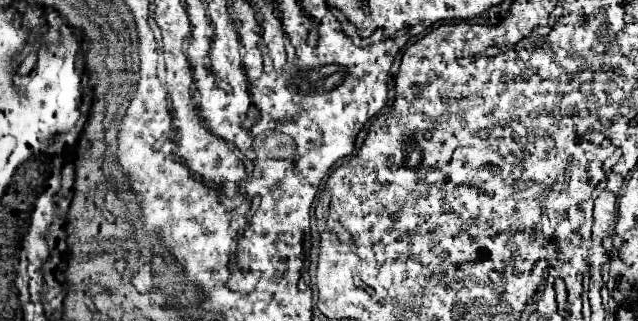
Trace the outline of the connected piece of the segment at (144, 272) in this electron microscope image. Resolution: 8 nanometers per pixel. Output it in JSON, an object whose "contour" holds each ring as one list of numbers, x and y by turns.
{"contour":[[147,260,141,268,139,268,139,272,137,272,137,276,133,278,133,286,139,290,139,292,149,292,149,290,155,290,155,286,153,286,153,274,151,274,150,268,150,260]]}

